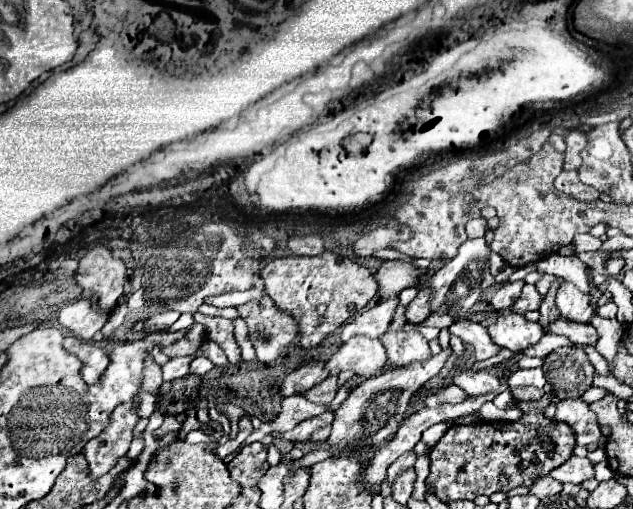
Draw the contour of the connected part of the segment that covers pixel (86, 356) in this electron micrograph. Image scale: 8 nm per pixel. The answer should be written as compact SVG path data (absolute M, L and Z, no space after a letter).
M67 336L63 346L65 346L65 350L69 350L77 358L81 358L81 362L83 362L83 368L81 368L83 380L87 384L95 384L99 380L99 376L105 372L107 364L109 364L109 356L105 354L105 350L101 350L93 342L85 342L85 340L75 338L75 336Z

